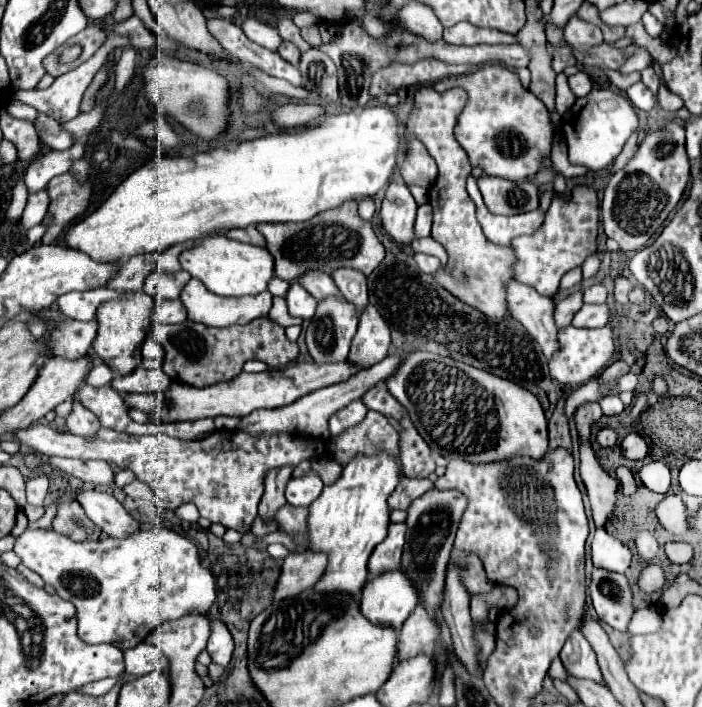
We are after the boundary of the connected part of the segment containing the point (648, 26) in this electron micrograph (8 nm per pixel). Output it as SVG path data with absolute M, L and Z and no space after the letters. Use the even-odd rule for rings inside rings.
M645 12L645 14L643 14L643 26L645 26L645 30L647 30L653 38L659 38L661 32L665 30L665 26L663 26L651 12Z

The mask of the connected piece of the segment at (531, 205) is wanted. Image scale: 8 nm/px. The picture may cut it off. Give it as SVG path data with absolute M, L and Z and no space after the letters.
M493 176L477 180L487 208L493 214L521 214L539 208L539 190L533 182L511 182Z

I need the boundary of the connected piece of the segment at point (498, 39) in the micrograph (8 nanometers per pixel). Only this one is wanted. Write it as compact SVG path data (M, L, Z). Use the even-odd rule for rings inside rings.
M469 22L455 24L453 28L447 28L443 32L443 40L449 44L517 44L517 38L511 34L505 34L501 30L491 30L491 28L477 28L471 26Z

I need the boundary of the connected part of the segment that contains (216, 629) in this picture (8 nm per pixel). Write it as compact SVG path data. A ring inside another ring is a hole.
M211 622L211 638L207 642L207 652L211 660L223 668L231 662L233 638L223 622Z

